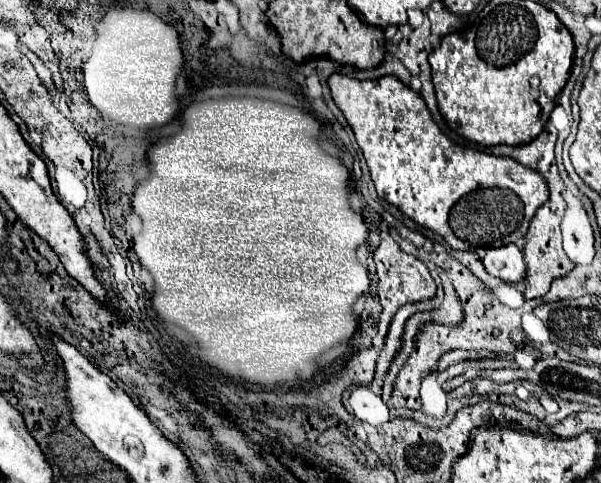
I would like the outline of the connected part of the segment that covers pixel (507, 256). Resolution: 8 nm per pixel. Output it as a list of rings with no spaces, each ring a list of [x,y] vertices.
[[[516,244],[502,246],[502,248],[488,248],[482,258],[482,264],[488,274],[502,278],[504,282],[510,284],[520,282],[526,274],[526,264]]]

